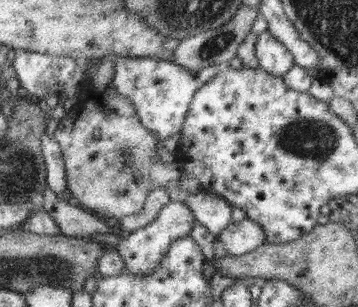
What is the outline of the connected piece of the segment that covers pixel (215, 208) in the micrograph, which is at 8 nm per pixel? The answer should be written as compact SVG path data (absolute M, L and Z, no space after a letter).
M170 184L163 186L163 189L168 188L171 188L171 200L185 201L187 207L195 215L195 220L205 226L215 238L232 221L231 204L227 203L218 194L208 193L203 190L200 190L197 194L185 194L183 190L172 187Z

